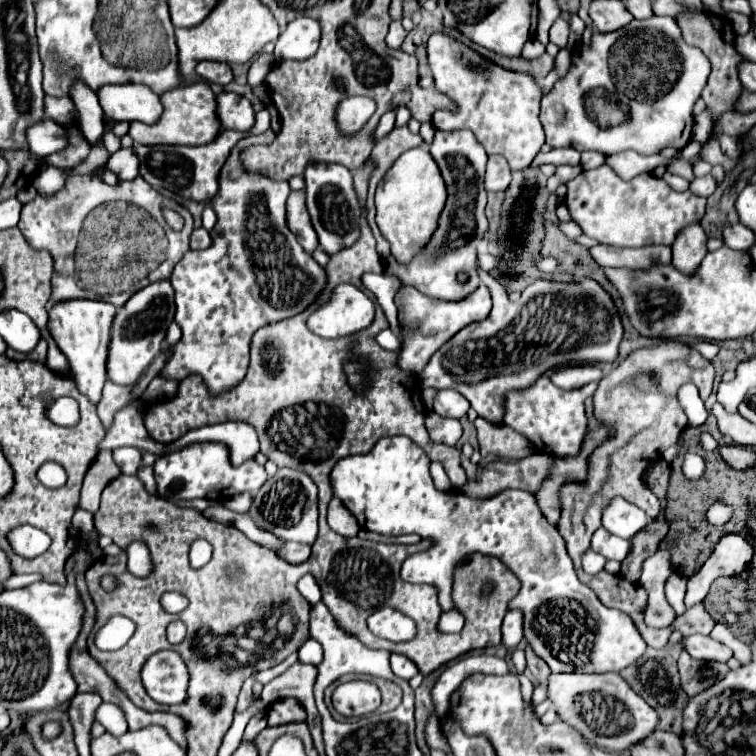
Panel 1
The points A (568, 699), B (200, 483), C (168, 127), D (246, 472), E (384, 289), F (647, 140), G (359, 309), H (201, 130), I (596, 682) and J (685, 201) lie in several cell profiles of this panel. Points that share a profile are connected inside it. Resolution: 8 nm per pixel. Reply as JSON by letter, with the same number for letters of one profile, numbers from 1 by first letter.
{"A":1,"B":2,"C":3,"D":2,"E":4,"F":5,"G":6,"H":3,"I":1,"J":7}

